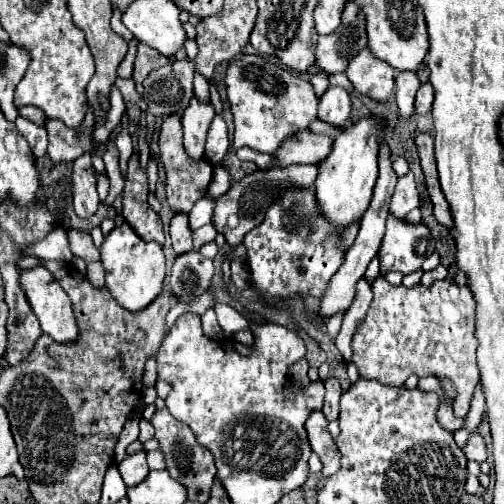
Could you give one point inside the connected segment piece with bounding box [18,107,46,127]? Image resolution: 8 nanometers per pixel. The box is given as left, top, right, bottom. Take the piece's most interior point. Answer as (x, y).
(32, 113)

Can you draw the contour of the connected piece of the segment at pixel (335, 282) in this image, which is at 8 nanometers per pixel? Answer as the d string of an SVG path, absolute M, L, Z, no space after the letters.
M380 143L380 153L378 153L378 179L374 185L374 195L372 195L372 203L368 207L368 211L364 213L362 221L360 221L360 229L358 229L358 237L354 241L354 245L348 249L342 267L336 271L336 275L332 277L332 281L328 283L328 289L324 293L322 299L322 307L320 307L320 315L322 317L332 317L338 311L346 311L356 295L356 283L358 279L366 273L366 267L370 263L370 259L380 251L382 245L382 237L384 237L384 229L386 229L386 219L388 219L388 207L390 207L390 199L398 181L398 175L392 169L392 159L390 159L390 147L388 143Z

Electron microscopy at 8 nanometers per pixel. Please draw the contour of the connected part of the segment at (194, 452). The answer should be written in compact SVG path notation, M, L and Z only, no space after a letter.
M158 409L150 421L156 429L156 439L160 441L160 449L166 455L166 469L168 473L180 481L182 485L188 487L188 499L190 501L200 501L206 503L210 497L210 489L214 485L214 477L216 477L216 467L212 461L212 453L208 453L208 449L204 449L202 445L198 445L192 429L180 421L176 421L168 409Z

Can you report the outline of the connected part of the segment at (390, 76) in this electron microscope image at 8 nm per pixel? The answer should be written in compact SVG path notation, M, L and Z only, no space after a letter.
M362 49L350 59L346 75L358 93L378 103L386 103L394 91L394 69L376 59L370 49Z

